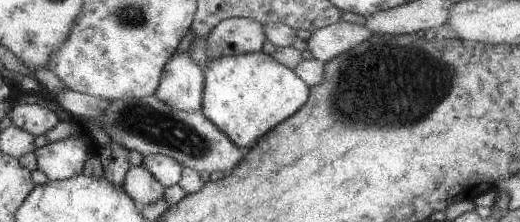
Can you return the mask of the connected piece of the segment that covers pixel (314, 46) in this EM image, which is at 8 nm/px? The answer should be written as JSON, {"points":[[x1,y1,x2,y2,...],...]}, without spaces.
{"points":[[340,19,337,23,312,32,312,36,308,39,308,50,314,56,314,60,326,64,354,45,363,43,372,35,366,27]]}

